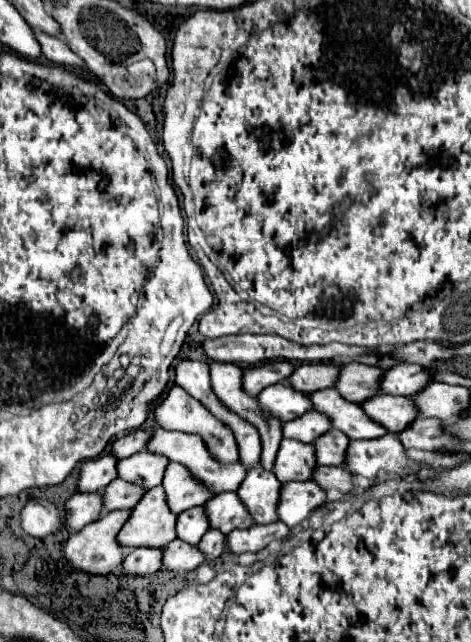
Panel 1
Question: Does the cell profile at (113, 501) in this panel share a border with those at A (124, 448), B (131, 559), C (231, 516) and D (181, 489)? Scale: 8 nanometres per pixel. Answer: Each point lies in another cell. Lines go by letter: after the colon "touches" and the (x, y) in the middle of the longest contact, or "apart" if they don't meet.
A: apart
B: apart
C: apart
D: apart

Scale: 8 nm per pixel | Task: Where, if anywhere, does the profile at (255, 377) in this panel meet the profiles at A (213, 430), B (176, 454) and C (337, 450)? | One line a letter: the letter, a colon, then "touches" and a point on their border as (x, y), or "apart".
A: apart
B: apart
C: apart

